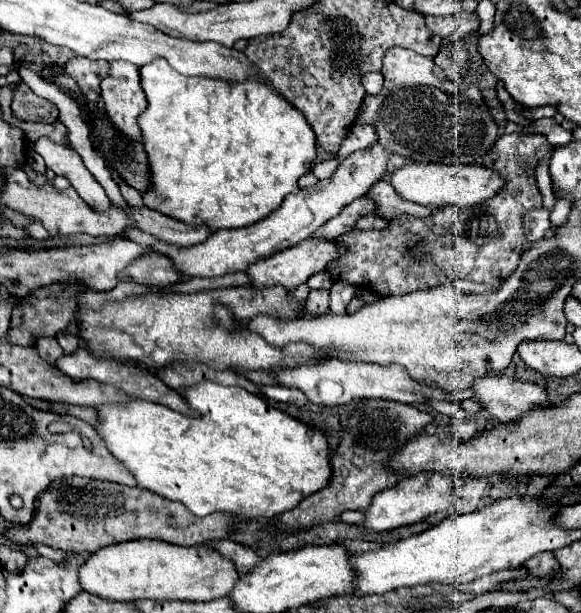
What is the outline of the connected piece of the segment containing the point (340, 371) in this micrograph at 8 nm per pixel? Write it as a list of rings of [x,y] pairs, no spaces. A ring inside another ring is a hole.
[[[326,360],[324,364],[300,366],[290,372],[280,370],[274,376],[282,386],[298,388],[308,396],[312,404],[322,404],[322,406],[340,406],[340,404],[352,402],[354,398],[386,398],[386,400],[398,400],[406,404],[424,404],[428,400],[450,398],[450,394],[442,392],[440,388],[418,384],[418,380],[410,378],[408,372],[398,364],[390,364],[390,368],[382,368],[380,364],[346,364],[344,360]]]

